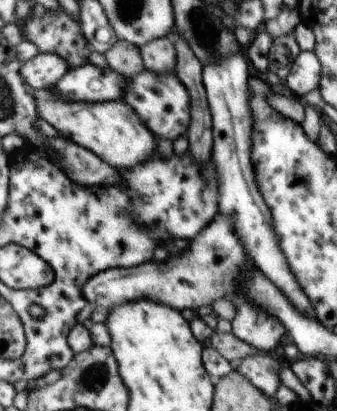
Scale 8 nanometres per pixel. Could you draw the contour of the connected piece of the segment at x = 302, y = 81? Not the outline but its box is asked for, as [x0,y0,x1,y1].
[286,51,320,98]

